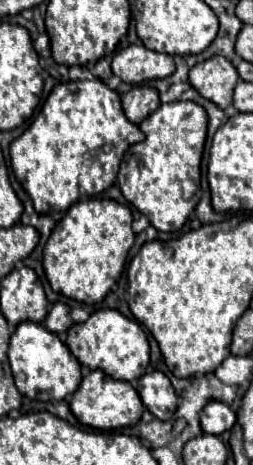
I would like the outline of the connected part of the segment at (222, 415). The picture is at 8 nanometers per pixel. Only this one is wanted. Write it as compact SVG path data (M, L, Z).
M210 401L200 413L202 431L210 435L222 435L224 431L230 431L234 421L236 421L234 411L220 401Z

